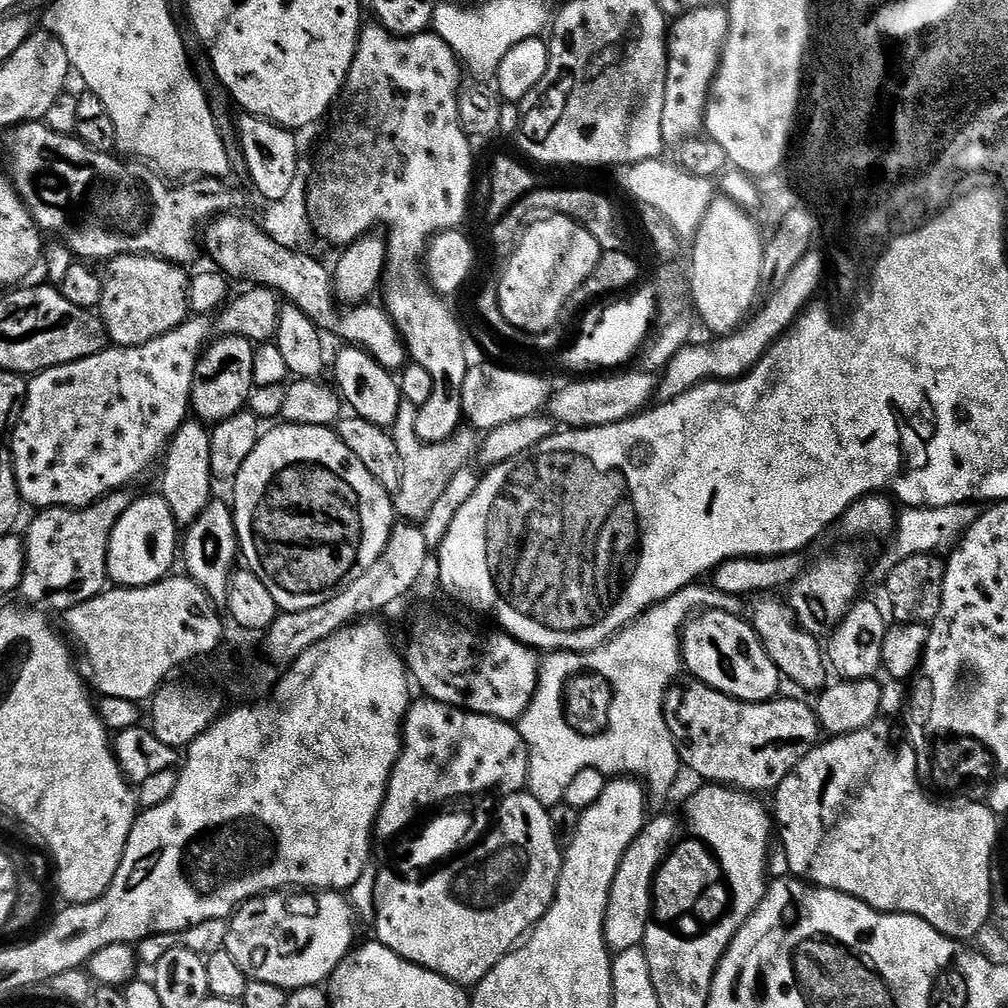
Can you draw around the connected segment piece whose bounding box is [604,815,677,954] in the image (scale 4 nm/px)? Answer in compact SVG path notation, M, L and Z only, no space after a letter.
M654 816L645 823L640 837L626 850L610 886L610 898L604 915L604 941L616 954L643 945L644 935L653 919L652 898L656 873L677 839L675 818Z

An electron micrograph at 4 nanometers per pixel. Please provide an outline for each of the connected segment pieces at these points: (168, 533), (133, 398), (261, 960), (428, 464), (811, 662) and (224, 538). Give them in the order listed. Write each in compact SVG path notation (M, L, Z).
M163 495L133 499L132 505L118 518L108 543L108 574L113 585L122 588L145 588L165 579L173 571L172 563L178 560L178 525L170 514L170 506Z
M196 314L179 324L173 332L162 334L150 342L140 344L136 348L121 348L109 346L103 352L94 354L90 358L75 360L69 364L60 364L57 368L47 368L44 372L35 373L27 381L28 395L25 396L20 415L16 417L10 437L12 449L12 465L16 475L16 485L20 491L21 501L25 505L33 504L33 509L45 508L87 508L88 505L101 500L112 492L118 492L129 487L131 480L136 480L152 463L159 461L165 455L166 449L172 443L176 432L181 431L183 422L190 416L192 406L192 383L196 377L196 368L200 365L200 357L209 343L208 335L214 332L214 324L207 315Z
M336 890L301 891L299 894L261 894L240 905L230 917L223 951L238 962L249 980L270 982L285 990L315 988L323 985L346 959L354 947L356 928L352 925L352 908L347 895Z
M402 401L397 418L391 427L395 438L398 456L402 461L402 482L396 493L393 493L393 508L397 515L406 522L421 523L430 514L431 507L437 502L439 495L449 485L450 478L460 472L477 451L478 434L472 425L461 425L459 430L442 443L427 444L417 436L416 413L412 402Z
M756 594L751 597L752 628L759 633L766 654L773 660L774 666L778 668L781 677L787 683L789 680L790 683L797 684L808 692L819 693L830 680L830 668L826 663L825 649L817 637L810 635L806 629L800 628L791 607L785 601L783 604L778 597L779 595L776 594Z
M213 498L212 501L202 510L201 514L194 523L187 525L185 534L182 536L182 564L186 567L187 575L192 577L194 582L198 582L198 586L202 586L202 590L206 590L206 594L210 597L213 605L224 606L228 603L228 587L232 581L232 574L238 564L238 541L236 538L236 518L233 509L230 507L227 499Z

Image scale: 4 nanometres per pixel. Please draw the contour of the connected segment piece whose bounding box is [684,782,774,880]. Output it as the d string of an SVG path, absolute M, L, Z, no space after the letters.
M705 783L704 788L700 788L688 800L688 805L684 808L684 816L688 819L688 836L700 836L706 838L710 844L704 844L704 848L712 848L712 856L720 856L720 868L724 868L724 872L728 872L728 880L730 874L734 872L736 866L736 844L769 844L774 840L774 820L764 809L763 799L757 798L751 792L741 792L739 788L725 786L723 784Z

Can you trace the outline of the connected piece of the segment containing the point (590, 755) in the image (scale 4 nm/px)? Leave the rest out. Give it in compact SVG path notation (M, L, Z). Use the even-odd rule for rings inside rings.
M695 583L678 590L678 594L643 612L627 628L591 652L556 650L543 657L536 697L520 717L518 727L528 747L526 788L544 808L565 803L568 787L575 782L576 775L587 768L601 772L604 778L643 778L651 795L653 792L656 796L664 796L675 786L682 765L664 717L664 696L682 672L682 629L697 610L728 611L736 616L742 612L741 597L722 594L711 586L700 587Z

